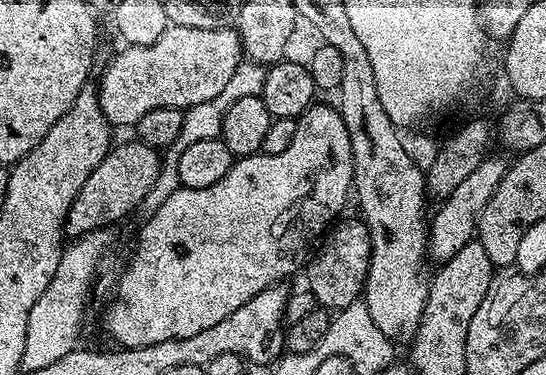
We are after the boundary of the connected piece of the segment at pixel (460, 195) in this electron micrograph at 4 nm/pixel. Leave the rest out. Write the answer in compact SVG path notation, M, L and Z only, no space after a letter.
M487 157L469 177L455 186L449 196L442 199L436 216L431 216L428 224L428 255L436 258L437 264L445 263L450 257L454 257L454 253L458 253L458 249L462 249L462 245L473 242L478 231L478 217L486 209L490 197L494 197L494 189L498 189L508 169L507 162Z

